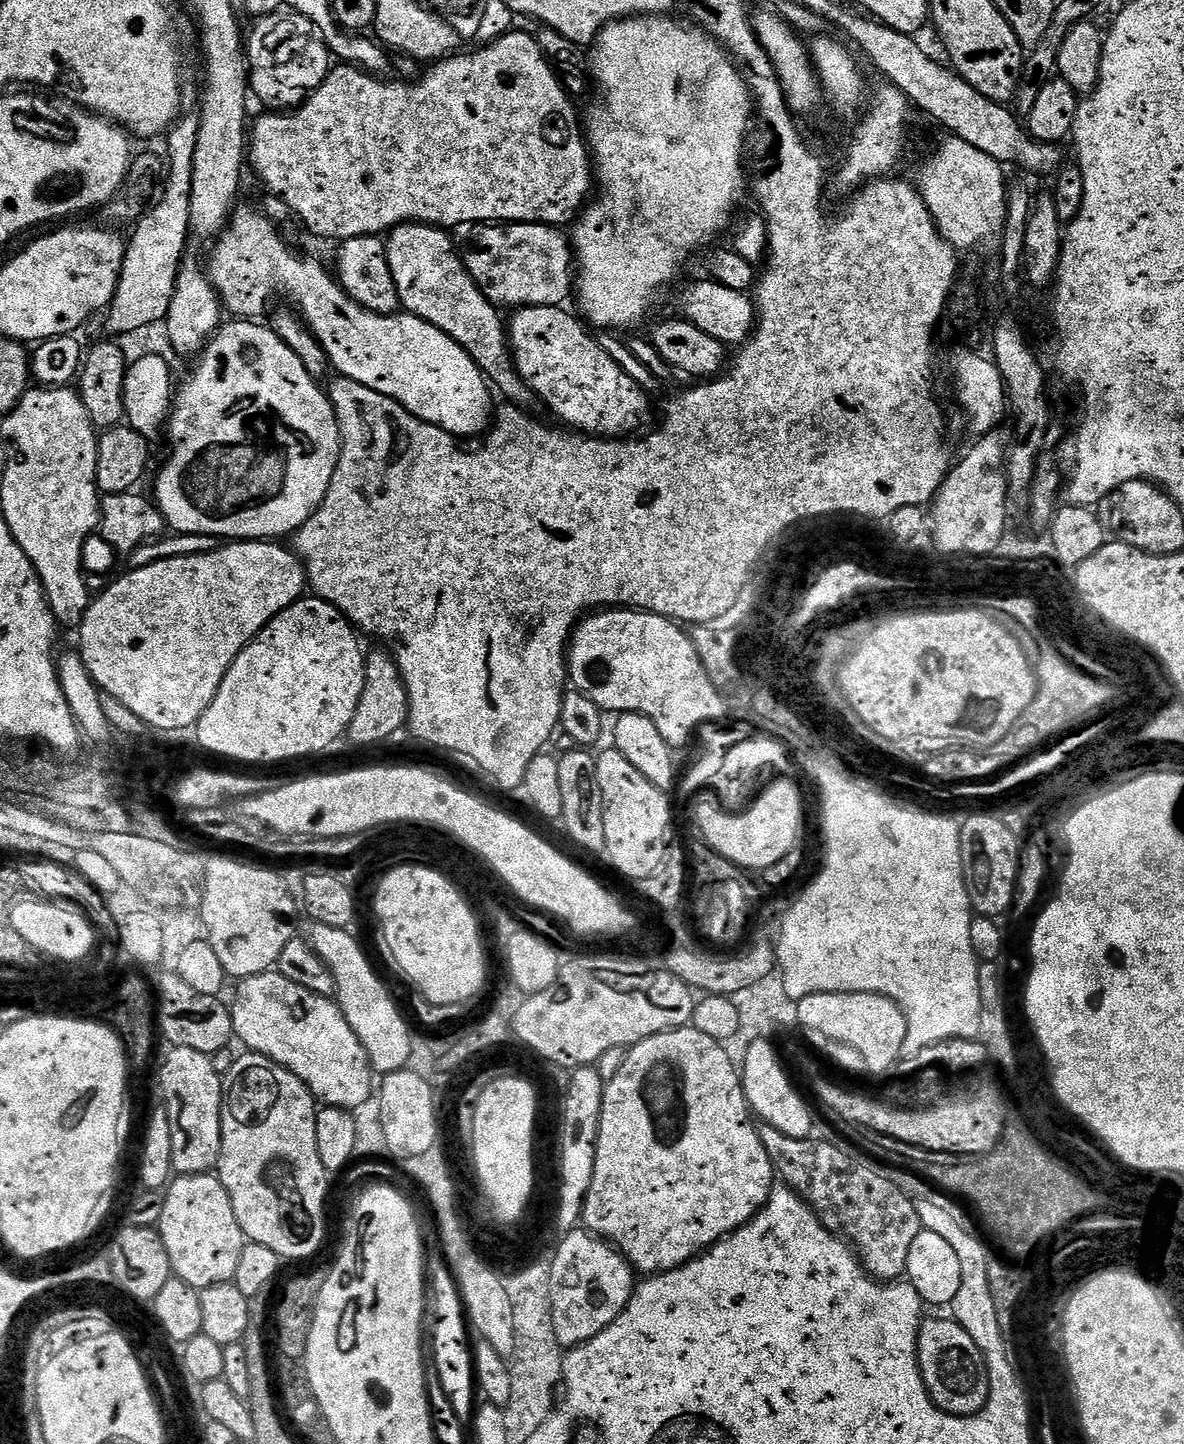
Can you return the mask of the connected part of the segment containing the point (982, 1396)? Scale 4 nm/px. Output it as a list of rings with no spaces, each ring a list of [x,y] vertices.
[[[925,1319],[920,1332],[915,1333],[916,1353],[920,1363],[920,1376],[928,1391],[928,1397],[936,1407],[952,1416],[973,1416],[986,1406],[990,1394],[990,1382],[982,1350],[974,1346],[974,1338],[962,1330],[955,1319],[938,1321]]]

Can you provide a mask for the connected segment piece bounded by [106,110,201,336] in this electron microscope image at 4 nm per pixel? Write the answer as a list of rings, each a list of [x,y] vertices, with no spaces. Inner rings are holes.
[[[197,111],[181,115],[166,134],[166,179],[155,204],[146,215],[135,221],[132,237],[127,237],[117,290],[106,309],[108,328],[116,336],[148,328],[167,321],[170,298],[174,298],[176,279],[185,263],[184,247],[190,241],[190,186],[194,178],[194,149],[200,130]]]

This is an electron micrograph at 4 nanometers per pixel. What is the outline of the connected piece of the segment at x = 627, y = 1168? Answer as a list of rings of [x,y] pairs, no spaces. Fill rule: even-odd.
[[[685,1026],[683,1028],[674,1028],[671,1032],[663,1032],[662,1034],[654,1034],[650,1038],[646,1038],[642,1042],[632,1045],[631,1048],[627,1049],[624,1061],[620,1064],[620,1069],[613,1074],[612,1080],[610,1079],[605,1083],[604,1086],[604,1097],[602,1098],[602,1110],[600,1111],[600,1129],[598,1130],[598,1142],[596,1143],[596,1161],[594,1162],[594,1178],[590,1178],[590,1190],[586,1194],[584,1199],[584,1214],[582,1217],[582,1224],[587,1231],[591,1232],[593,1236],[599,1236],[602,1240],[607,1240],[613,1248],[616,1249],[620,1255],[627,1258],[629,1264],[632,1265],[633,1269],[640,1274],[655,1274],[657,1272],[669,1272],[675,1268],[681,1268],[683,1264],[688,1263],[689,1260],[695,1260],[697,1256],[708,1251],[712,1245],[717,1244],[719,1240],[723,1240],[725,1236],[730,1235],[732,1232],[737,1232],[743,1224],[748,1224],[756,1217],[757,1212],[764,1207],[768,1202],[768,1195],[772,1193],[774,1187],[774,1173],[772,1170],[772,1163],[770,1158],[766,1154],[766,1150],[762,1146],[762,1142],[758,1138],[756,1133],[757,1125],[752,1124],[754,1121],[753,1113],[748,1107],[748,1099],[744,1093],[744,1086],[742,1083],[742,1072],[736,1064],[732,1061],[732,1056],[727,1052],[725,1045],[721,1041],[715,1040],[709,1034],[704,1034],[698,1031],[693,1026]]]

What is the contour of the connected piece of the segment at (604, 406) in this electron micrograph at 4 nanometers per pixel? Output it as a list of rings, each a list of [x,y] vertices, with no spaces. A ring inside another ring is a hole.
[[[563,307],[518,308],[511,313],[512,320],[510,316],[506,331],[516,372],[532,387],[539,399],[540,396],[544,399],[545,406],[560,419],[557,421],[563,422],[569,429],[583,430],[597,438],[624,438],[639,433],[640,420],[646,419],[652,408],[649,394],[618,366],[614,358],[603,349],[599,339],[592,337],[593,333],[579,319],[576,321],[570,313],[564,311]]]

